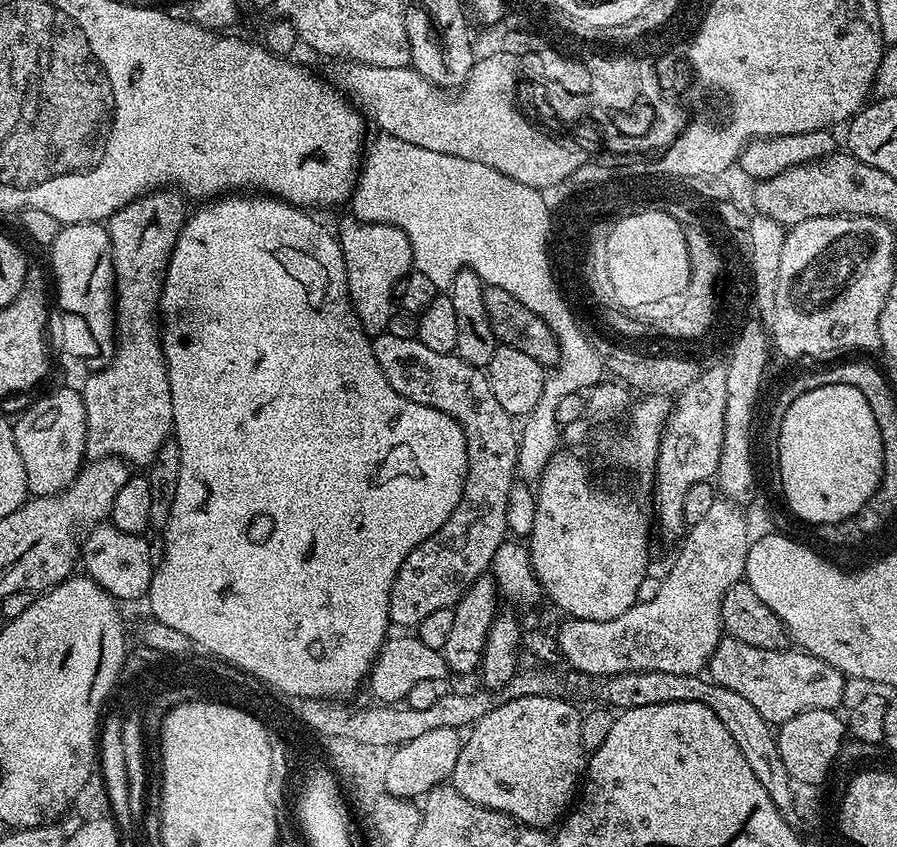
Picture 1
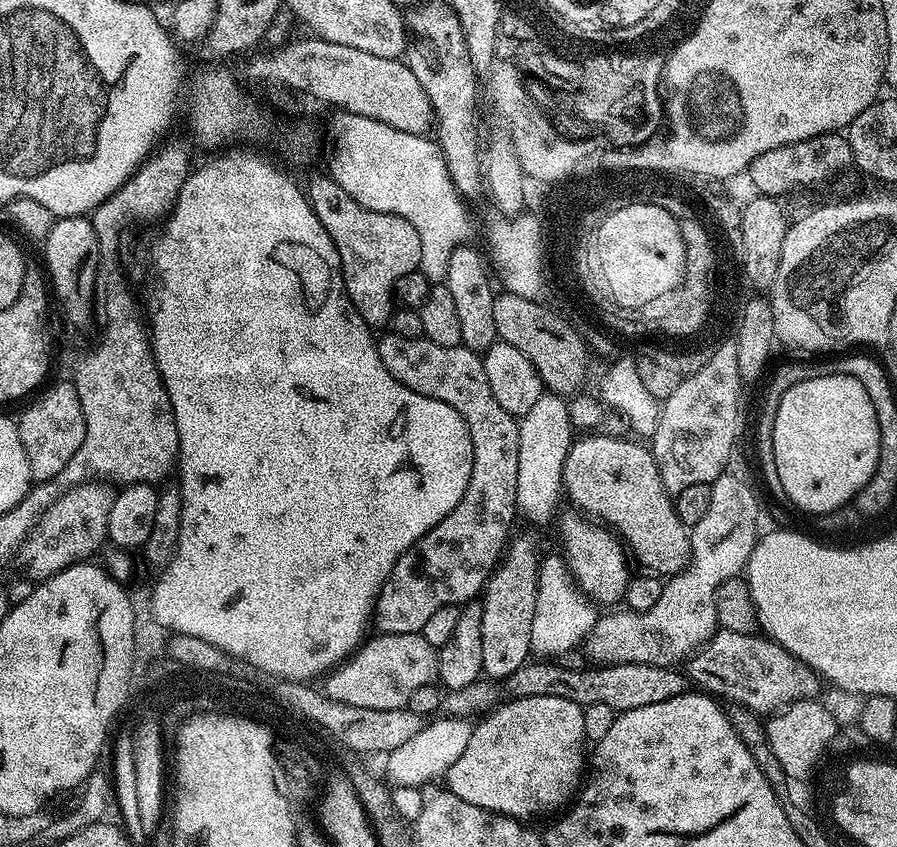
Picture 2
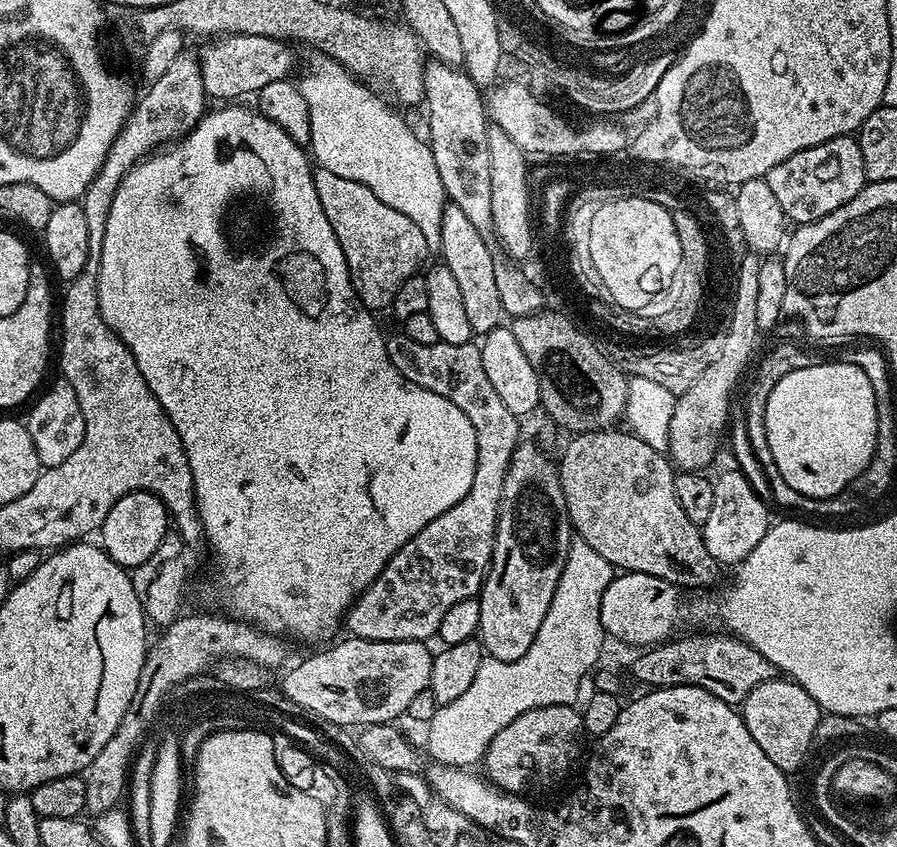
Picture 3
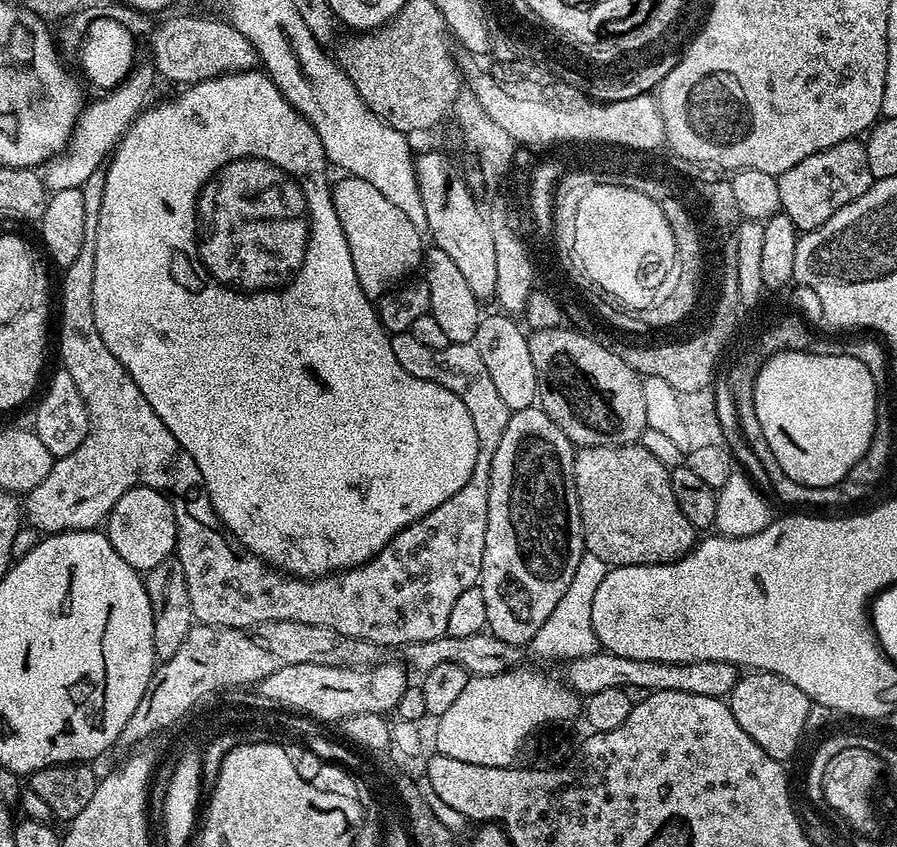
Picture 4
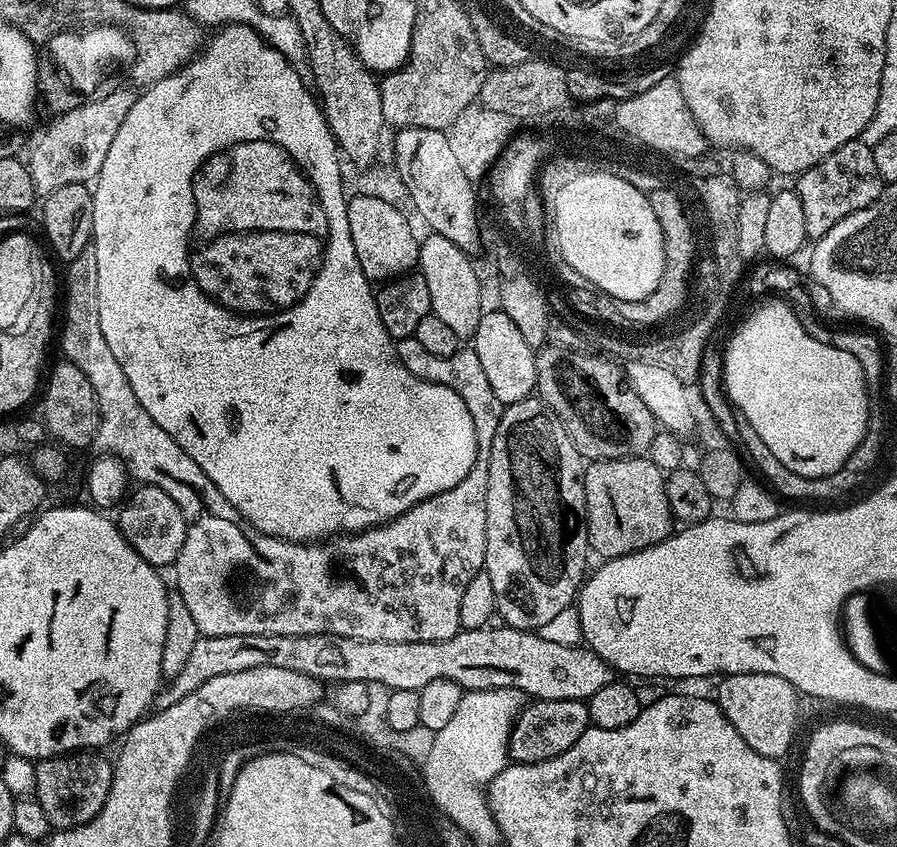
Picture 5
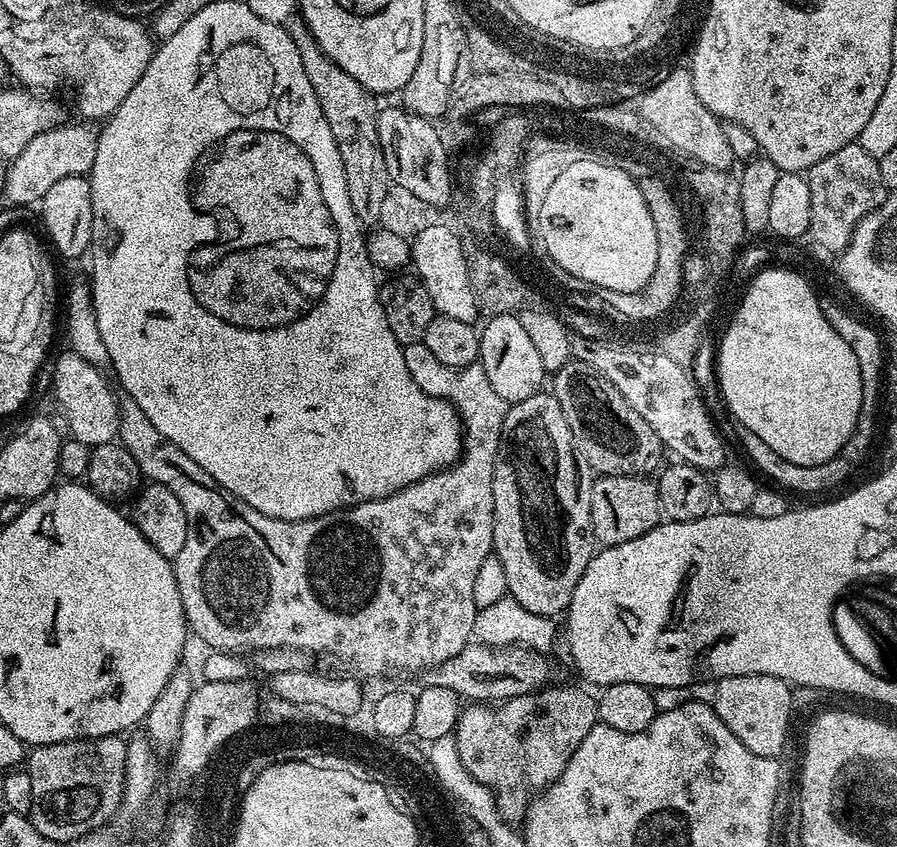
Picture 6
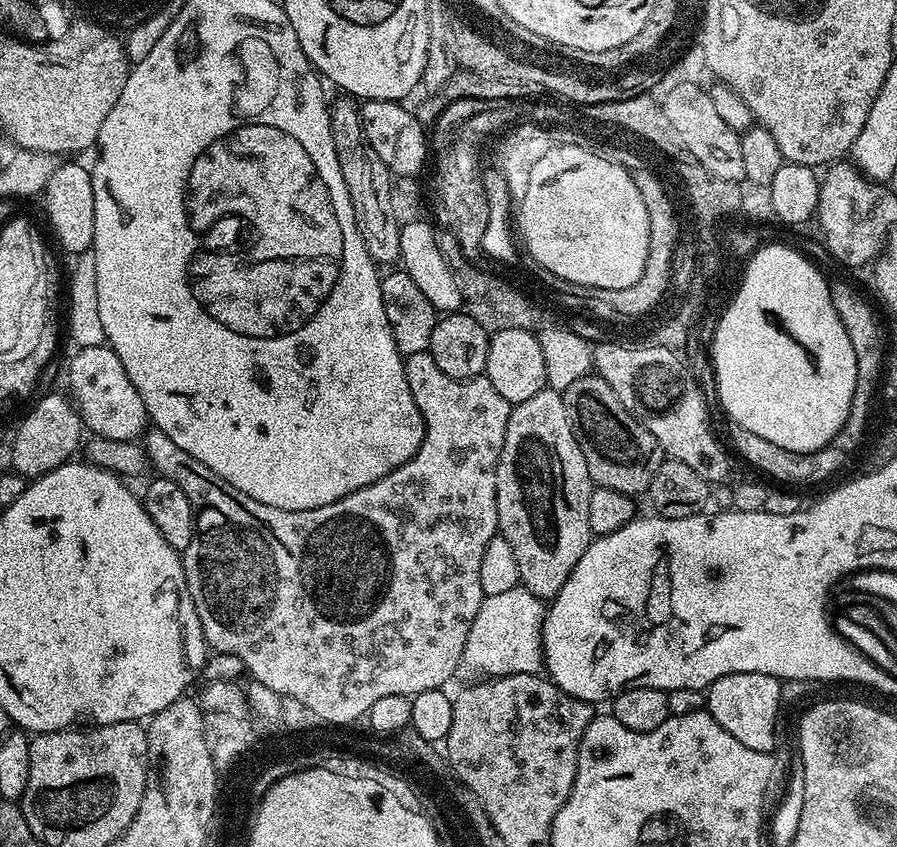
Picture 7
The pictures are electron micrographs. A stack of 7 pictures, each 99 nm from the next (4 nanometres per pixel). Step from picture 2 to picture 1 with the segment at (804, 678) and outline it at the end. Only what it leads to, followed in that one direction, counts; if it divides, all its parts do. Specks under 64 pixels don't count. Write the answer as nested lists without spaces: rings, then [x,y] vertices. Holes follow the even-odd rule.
[[[725,635],[708,660],[706,672],[712,683],[726,686],[726,690],[734,690],[742,694],[742,698],[747,698],[758,714],[762,714],[762,718],[773,726],[785,724],[794,718],[794,714],[802,714],[806,710],[839,709],[844,700],[844,673],[809,652],[788,651],[784,648],[762,650],[758,646],[746,646],[746,642],[738,642]]]

